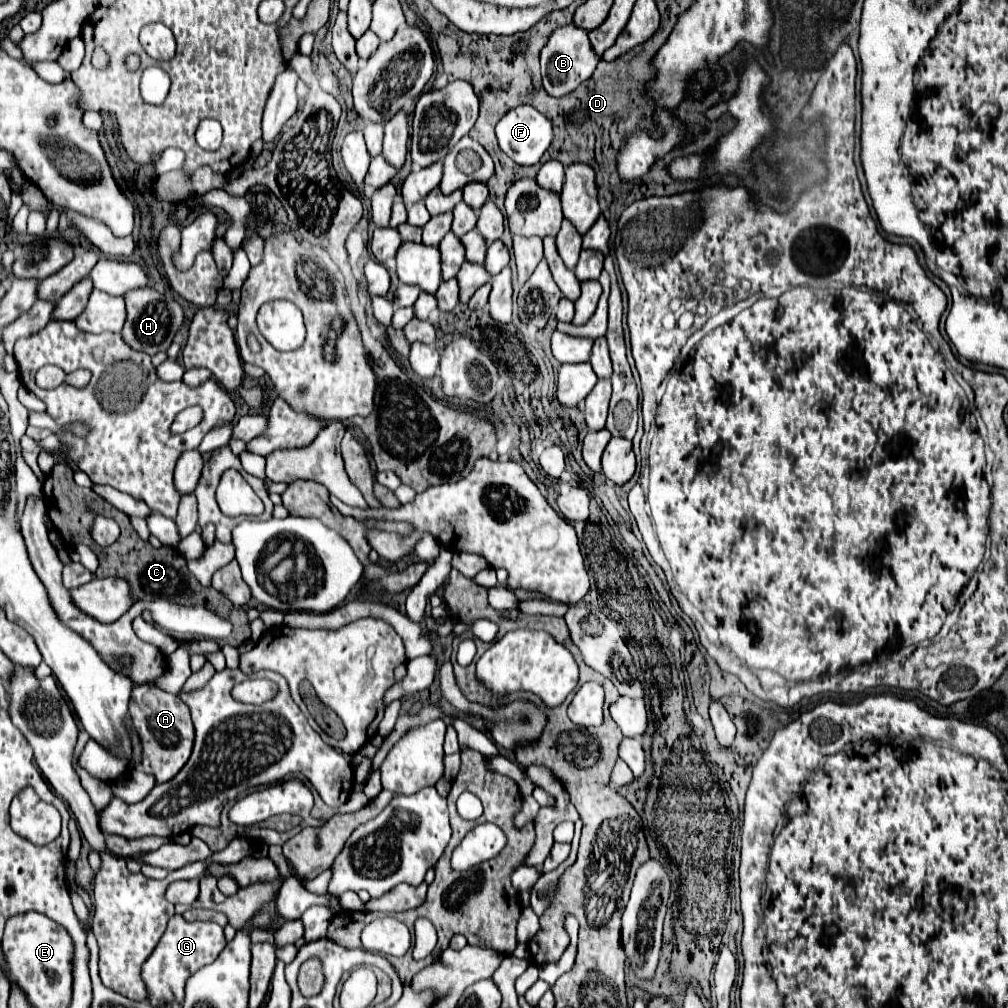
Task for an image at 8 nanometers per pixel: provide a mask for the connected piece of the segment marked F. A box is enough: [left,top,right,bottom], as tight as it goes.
[496,104,554,166]

